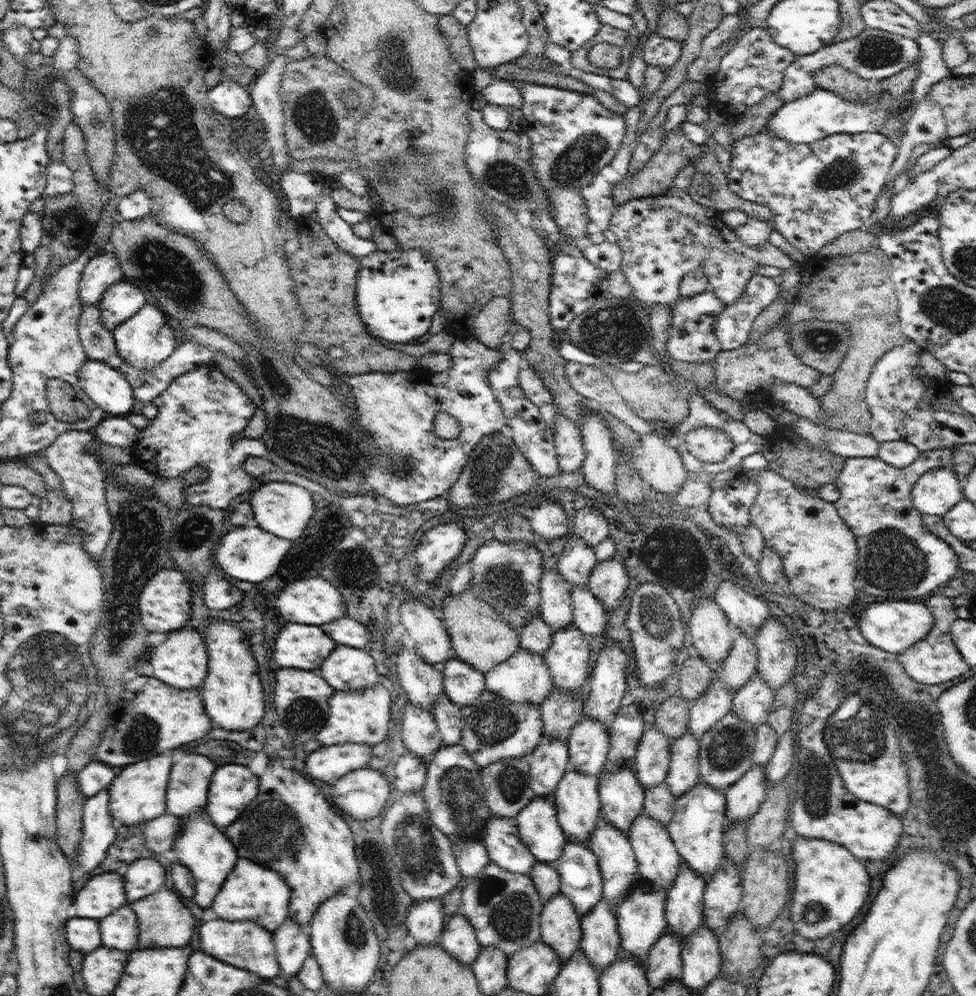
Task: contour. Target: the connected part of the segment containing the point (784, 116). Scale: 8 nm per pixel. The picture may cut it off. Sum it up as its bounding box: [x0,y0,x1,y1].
[764,58,922,144]

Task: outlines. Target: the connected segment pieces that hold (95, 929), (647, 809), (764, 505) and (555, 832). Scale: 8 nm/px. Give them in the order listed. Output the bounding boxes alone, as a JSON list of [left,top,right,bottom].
[[66,915,102,954],[643,782,676,828],[749,469,859,610],[515,795,565,864]]

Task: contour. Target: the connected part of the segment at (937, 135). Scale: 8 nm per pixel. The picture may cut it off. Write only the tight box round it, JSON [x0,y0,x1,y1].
[886,100,947,188]

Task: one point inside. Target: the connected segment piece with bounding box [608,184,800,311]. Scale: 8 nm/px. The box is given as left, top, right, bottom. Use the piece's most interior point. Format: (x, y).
(662, 238)

